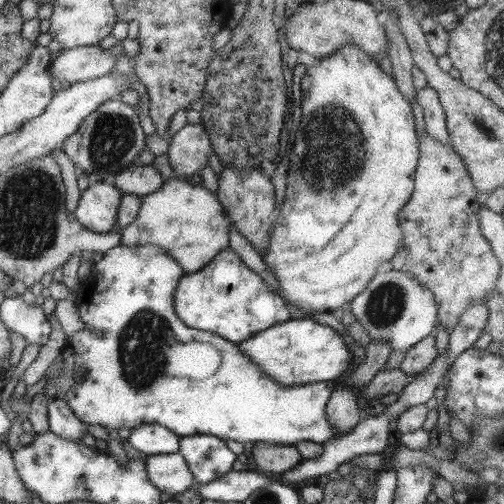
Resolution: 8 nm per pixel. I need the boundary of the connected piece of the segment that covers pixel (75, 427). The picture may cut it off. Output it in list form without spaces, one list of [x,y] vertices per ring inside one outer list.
[[[64,399],[50,400],[47,411],[50,431],[62,438],[82,442],[82,437],[88,433],[88,425],[70,410]]]

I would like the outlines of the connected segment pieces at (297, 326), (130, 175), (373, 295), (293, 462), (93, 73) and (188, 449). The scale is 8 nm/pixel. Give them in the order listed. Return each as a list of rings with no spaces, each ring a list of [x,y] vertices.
[[[310,317],[291,318],[286,322],[275,324],[240,342],[238,346],[240,351],[258,364],[268,377],[284,386],[336,382],[342,374],[349,373],[355,358],[336,330]]]
[[[133,163],[116,174],[114,184],[122,189],[122,194],[132,193],[143,197],[158,190],[164,182],[160,172],[152,164],[136,166]]]
[[[394,269],[378,272],[366,289],[352,300],[350,308],[372,341],[384,341],[394,351],[408,351],[430,335],[438,323],[434,294],[423,288],[412,274]]]
[[[264,441],[255,443],[253,457],[260,471],[282,474],[293,470],[303,461],[300,451],[293,446],[278,446]]]
[[[99,45],[96,46],[81,46],[76,48],[69,48],[60,51],[60,55],[48,64],[48,73],[52,78],[59,78],[68,80],[70,84],[77,82],[95,79],[115,70],[116,59],[112,54],[103,49]]]
[[[210,434],[182,436],[179,453],[186,459],[193,479],[206,484],[232,471],[237,455],[226,446],[226,441]]]

